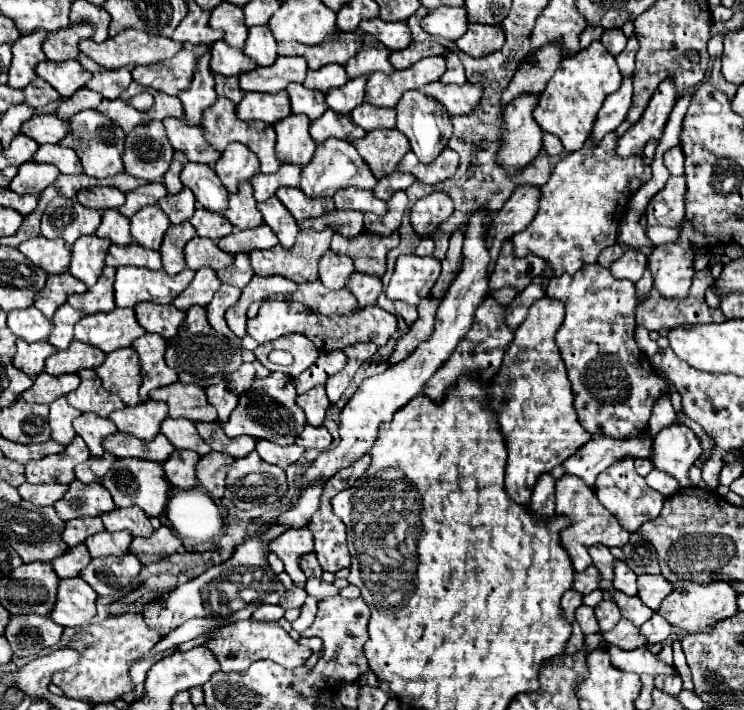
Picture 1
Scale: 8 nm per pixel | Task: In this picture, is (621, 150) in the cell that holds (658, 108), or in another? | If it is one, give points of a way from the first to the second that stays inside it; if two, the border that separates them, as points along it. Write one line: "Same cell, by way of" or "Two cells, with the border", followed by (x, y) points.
Same cell, by way of (656, 126), (631, 143)

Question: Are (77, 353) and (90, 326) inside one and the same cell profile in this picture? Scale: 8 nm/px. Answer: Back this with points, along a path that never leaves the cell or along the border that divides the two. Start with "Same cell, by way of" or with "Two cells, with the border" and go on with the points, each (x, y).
Two cells, with the border (74, 340), (95, 346), (107, 355)

